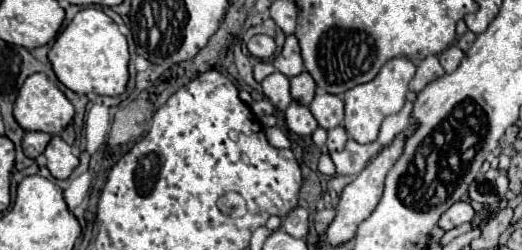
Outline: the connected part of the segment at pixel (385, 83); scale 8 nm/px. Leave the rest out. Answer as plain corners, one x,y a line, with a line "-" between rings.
400,56
400,58
392,58
388,60
382,70
376,74
374,80
354,86
352,90
348,90
344,94
344,104
346,104
346,120
344,120
344,128
348,132
348,136
352,136
356,142
360,144
370,144
378,138
378,130
380,130
380,122
402,110
404,102
406,102
406,92
408,92
408,82
412,80
416,72
416,66
410,58

